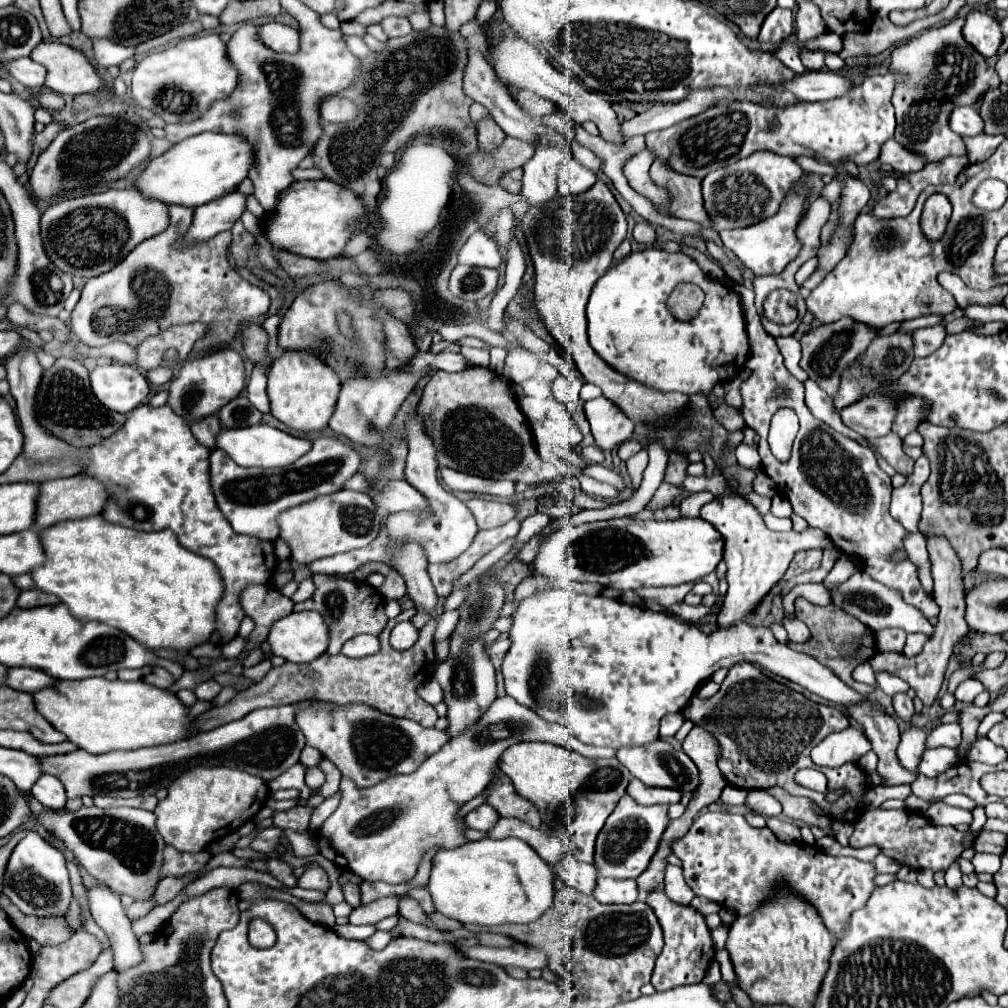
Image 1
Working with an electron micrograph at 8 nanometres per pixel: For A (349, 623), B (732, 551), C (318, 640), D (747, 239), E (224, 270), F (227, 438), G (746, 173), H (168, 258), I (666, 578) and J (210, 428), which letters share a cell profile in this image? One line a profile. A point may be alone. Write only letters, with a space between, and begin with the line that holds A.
A
B
C
D
E H
F
G
I
J

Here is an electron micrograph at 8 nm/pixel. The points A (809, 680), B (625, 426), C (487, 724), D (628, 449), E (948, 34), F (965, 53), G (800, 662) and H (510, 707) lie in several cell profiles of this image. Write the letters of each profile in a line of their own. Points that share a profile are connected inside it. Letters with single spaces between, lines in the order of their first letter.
A G
B
C H
D
E F

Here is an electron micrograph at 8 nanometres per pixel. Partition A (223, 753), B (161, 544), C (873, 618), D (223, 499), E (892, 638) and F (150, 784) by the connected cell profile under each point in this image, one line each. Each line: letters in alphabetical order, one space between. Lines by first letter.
A F
B
C
D
E

